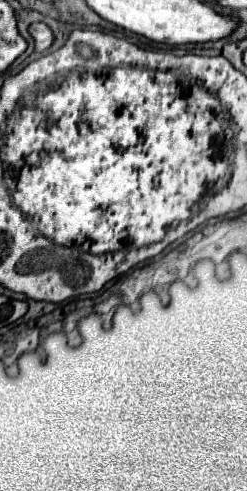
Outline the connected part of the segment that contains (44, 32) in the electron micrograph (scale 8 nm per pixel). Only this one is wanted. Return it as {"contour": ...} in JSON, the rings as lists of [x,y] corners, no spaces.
{"contour":[[[32,23],[28,27],[28,33],[32,35],[38,53],[46,51],[52,45],[52,41],[54,41],[54,35],[52,35],[52,31],[50,31],[50,27],[46,23]]]}

